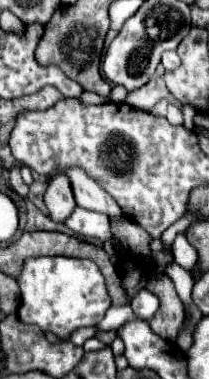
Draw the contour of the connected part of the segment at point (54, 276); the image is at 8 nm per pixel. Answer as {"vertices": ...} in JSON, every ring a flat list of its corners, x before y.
{"vertices":[[29,257,17,277,21,289,21,305,17,317,27,325,37,325,61,339,77,327,93,327,111,307,99,267,89,259,71,257]]}

